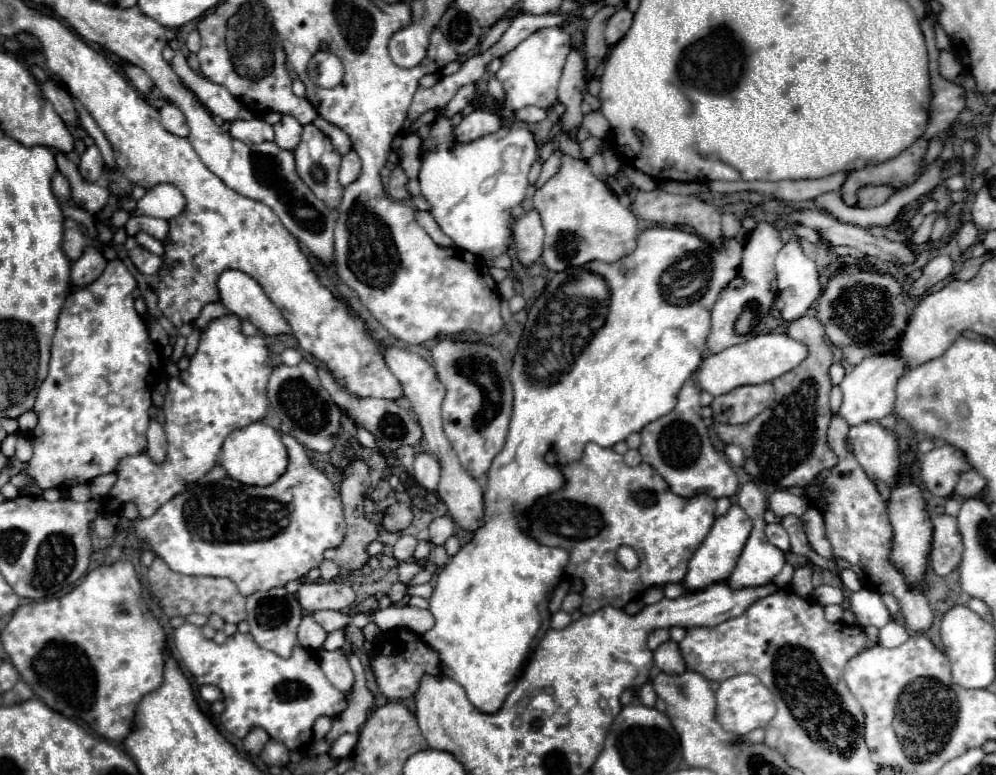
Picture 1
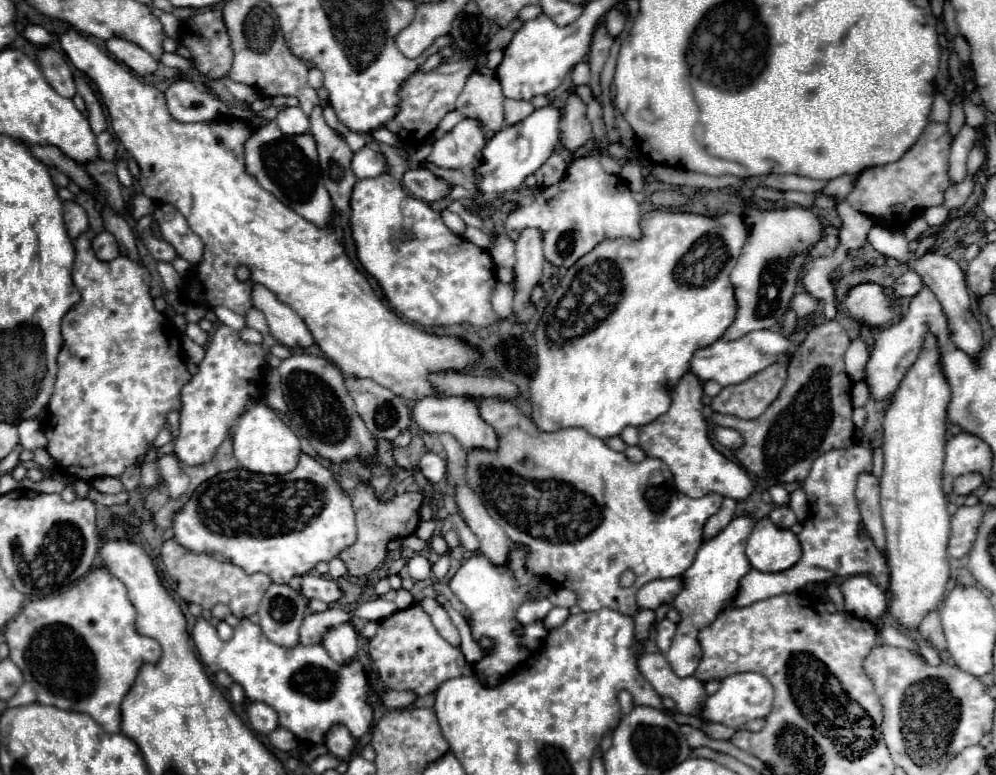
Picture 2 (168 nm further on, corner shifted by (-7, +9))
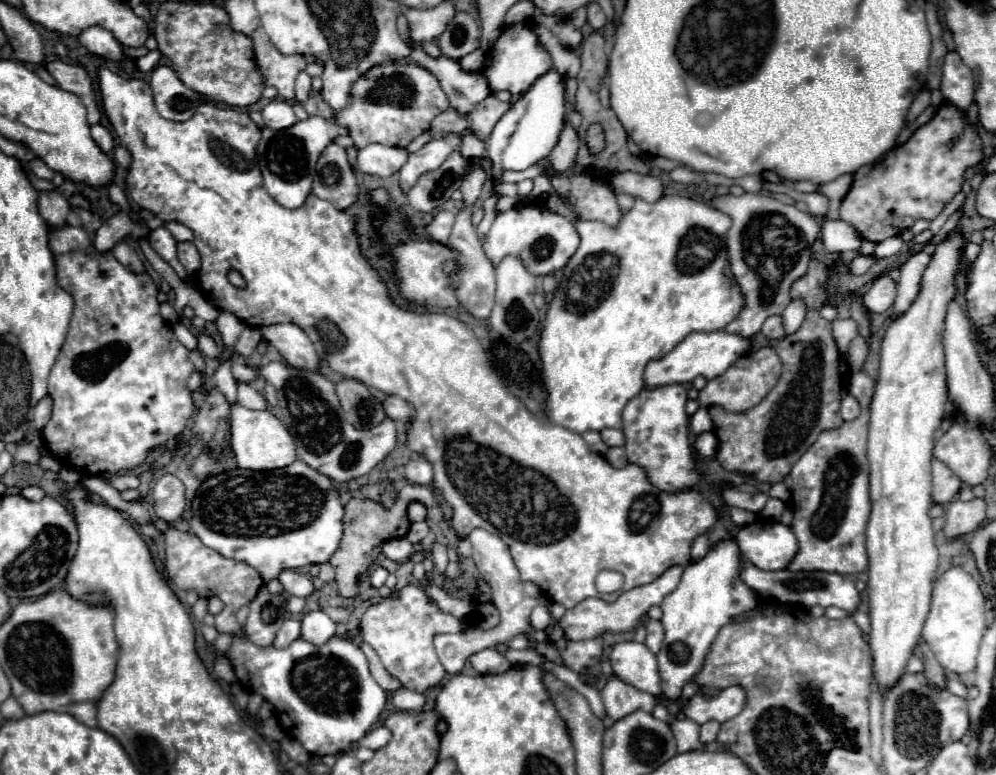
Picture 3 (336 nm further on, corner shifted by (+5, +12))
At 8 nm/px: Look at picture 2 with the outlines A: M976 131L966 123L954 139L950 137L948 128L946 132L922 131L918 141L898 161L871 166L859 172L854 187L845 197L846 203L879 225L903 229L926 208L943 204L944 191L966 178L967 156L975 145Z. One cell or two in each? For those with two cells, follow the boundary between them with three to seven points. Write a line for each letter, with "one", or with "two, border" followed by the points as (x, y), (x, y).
A: two, border (953, 139), (949, 147), (946, 173), (954, 183)

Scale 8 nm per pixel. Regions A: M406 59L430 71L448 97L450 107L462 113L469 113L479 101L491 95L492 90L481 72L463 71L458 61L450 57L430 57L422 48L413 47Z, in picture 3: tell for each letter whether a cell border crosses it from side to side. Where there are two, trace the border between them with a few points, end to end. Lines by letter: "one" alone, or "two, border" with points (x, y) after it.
A: one

